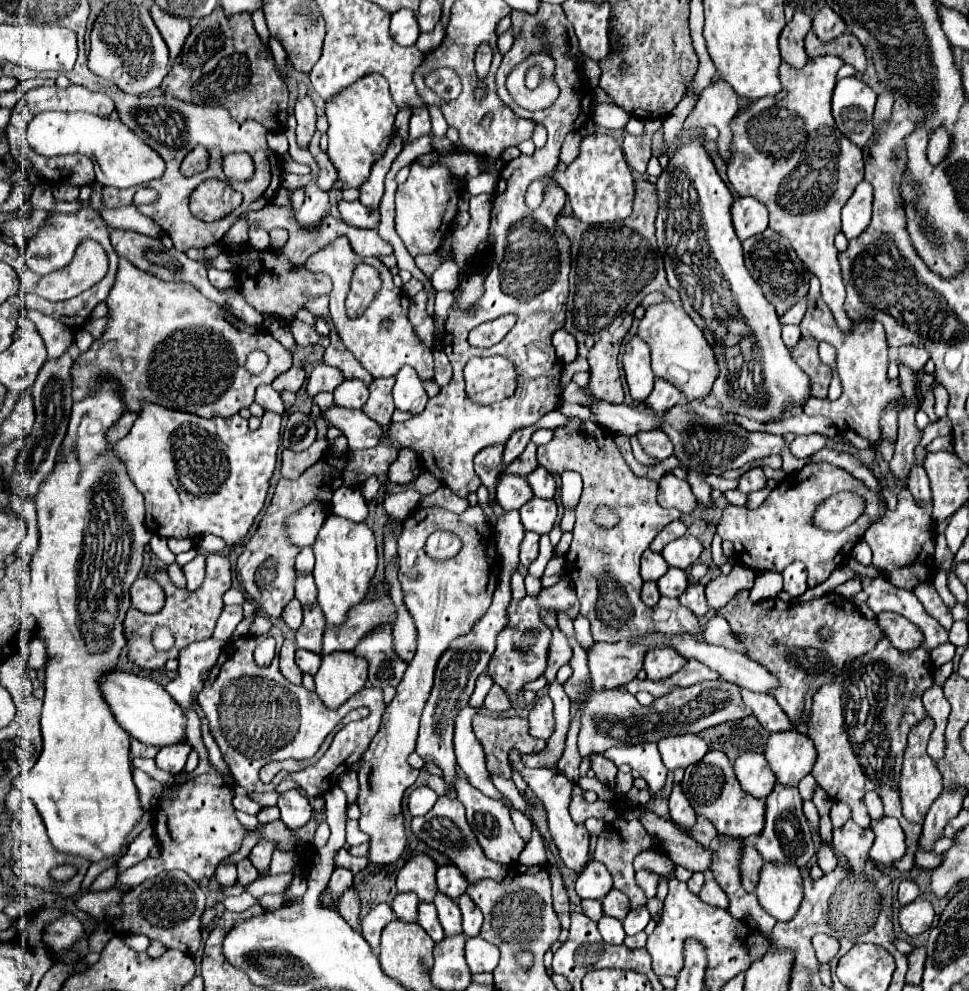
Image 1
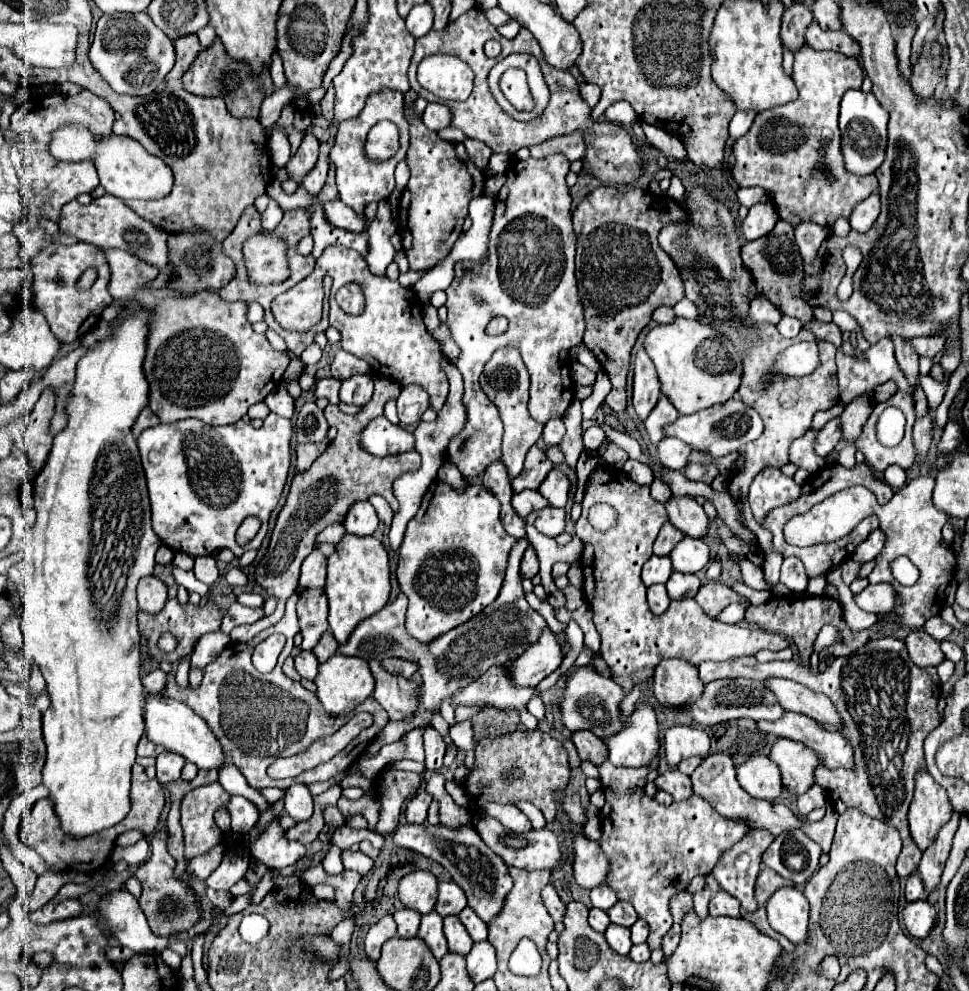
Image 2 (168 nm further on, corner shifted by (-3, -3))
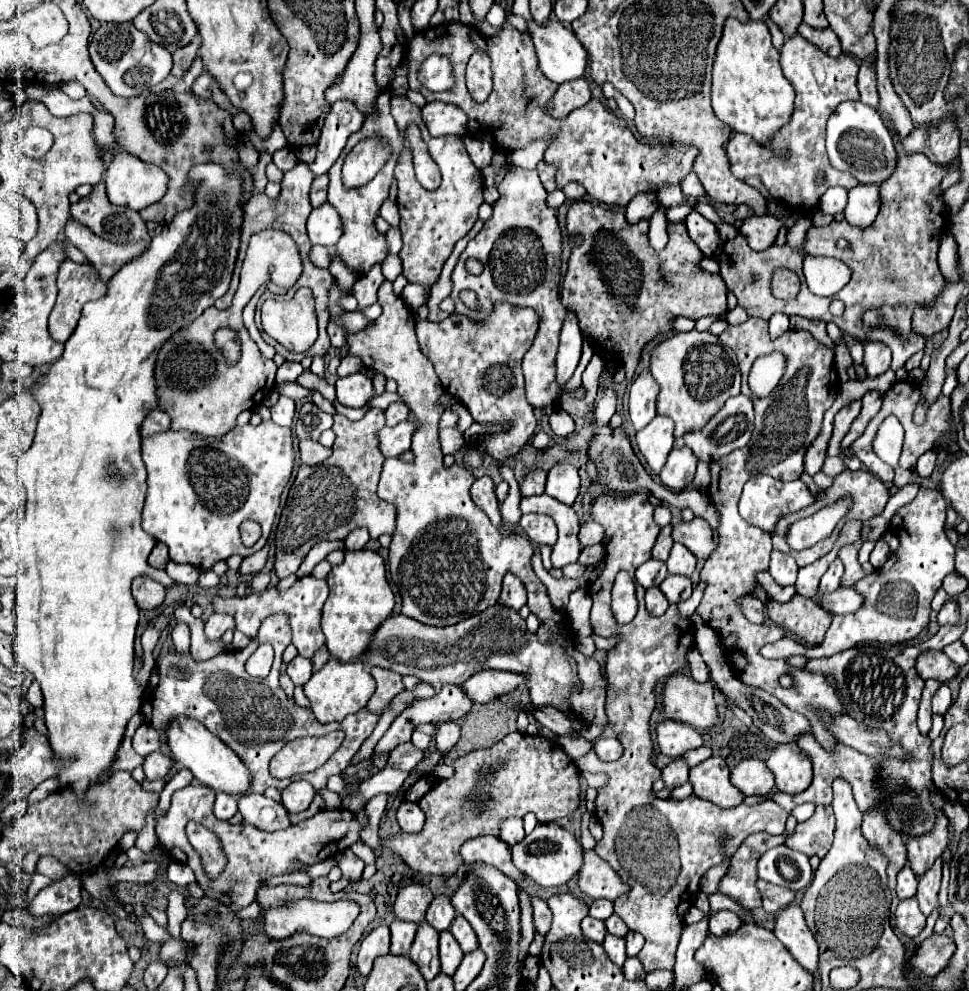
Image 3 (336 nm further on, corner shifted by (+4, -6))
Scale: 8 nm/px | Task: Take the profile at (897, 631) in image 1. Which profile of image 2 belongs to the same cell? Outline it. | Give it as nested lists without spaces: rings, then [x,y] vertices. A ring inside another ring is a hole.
[[[913,630],[907,640],[907,650],[911,660],[919,666],[919,668],[927,668],[927,666],[939,666],[945,660],[945,654],[939,648],[939,642],[933,640],[925,630]]]

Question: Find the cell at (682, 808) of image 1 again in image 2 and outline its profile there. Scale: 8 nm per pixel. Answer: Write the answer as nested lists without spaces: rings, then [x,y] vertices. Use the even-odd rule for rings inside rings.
[[[667,770],[665,774],[661,774],[661,776],[655,780],[655,784],[657,784],[661,790],[667,790],[667,792],[675,798],[675,802],[687,800],[687,798],[693,794],[689,776],[683,774],[683,772],[679,772],[679,770]]]

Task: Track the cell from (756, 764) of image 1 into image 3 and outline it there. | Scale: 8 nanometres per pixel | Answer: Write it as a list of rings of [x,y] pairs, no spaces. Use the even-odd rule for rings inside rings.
[[[746,759],[738,763],[730,775],[730,781],[742,793],[758,797],[766,797],[766,793],[770,793],[770,789],[774,787],[772,771],[766,767],[764,761],[758,759]]]

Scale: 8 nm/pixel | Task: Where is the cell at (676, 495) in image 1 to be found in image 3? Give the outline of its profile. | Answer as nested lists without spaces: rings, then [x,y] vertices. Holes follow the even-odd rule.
[[[702,517],[672,525],[672,539],[686,545],[698,559],[706,559],[716,547],[712,539],[712,529]]]

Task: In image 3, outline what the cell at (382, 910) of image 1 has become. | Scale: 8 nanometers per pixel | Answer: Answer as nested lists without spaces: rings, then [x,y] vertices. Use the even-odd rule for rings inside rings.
[[[386,925],[376,927],[374,931],[370,931],[358,951],[358,971],[362,975],[368,975],[372,969],[372,961],[380,955],[388,955],[390,953],[390,929]]]

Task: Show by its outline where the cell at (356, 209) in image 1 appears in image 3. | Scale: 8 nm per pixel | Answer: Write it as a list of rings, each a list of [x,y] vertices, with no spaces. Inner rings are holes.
[[[324,203],[318,209],[312,209],[308,217],[308,237],[312,245],[334,247],[342,235],[342,221],[332,205]]]

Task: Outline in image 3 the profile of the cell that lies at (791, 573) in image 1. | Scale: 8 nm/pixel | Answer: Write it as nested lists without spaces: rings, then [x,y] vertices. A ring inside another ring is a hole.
[[[774,551],[772,559],[770,559],[770,567],[768,567],[770,575],[774,577],[774,581],[782,587],[786,585],[794,585],[796,583],[796,573],[798,573],[798,565],[794,561],[794,557],[790,553],[780,553]]]

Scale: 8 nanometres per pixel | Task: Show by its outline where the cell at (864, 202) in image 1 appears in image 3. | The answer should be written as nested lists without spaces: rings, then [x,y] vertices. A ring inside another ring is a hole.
[[[858,185],[848,191],[848,205],[844,209],[846,221],[854,227],[870,227],[878,215],[880,199],[876,185]]]

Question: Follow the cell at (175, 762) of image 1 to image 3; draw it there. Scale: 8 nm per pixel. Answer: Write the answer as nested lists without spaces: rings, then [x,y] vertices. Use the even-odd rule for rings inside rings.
[[[156,751],[144,759],[144,773],[146,773],[148,781],[164,779],[172,771],[172,767],[174,767],[174,759],[160,751]]]

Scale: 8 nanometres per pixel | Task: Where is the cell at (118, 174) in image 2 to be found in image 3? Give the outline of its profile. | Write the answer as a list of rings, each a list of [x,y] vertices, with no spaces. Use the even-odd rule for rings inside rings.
[[[120,149],[120,151],[116,151],[116,155],[108,163],[104,183],[106,183],[106,193],[108,193],[108,199],[112,205],[120,205],[120,207],[140,211],[144,207],[160,201],[166,195],[168,175],[160,167],[146,163],[146,161],[138,159],[136,155],[132,157],[132,153]]]

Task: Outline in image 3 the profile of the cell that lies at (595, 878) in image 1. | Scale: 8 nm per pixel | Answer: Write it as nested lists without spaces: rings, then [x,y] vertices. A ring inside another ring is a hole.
[[[594,899],[592,905],[590,905],[590,915],[592,915],[594,919],[604,921],[604,919],[608,919],[612,913],[614,913],[612,901],[608,901],[608,899]]]

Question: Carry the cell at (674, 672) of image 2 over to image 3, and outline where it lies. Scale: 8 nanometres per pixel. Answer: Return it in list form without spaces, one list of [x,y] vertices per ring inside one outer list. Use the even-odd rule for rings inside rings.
[[[674,673],[662,687],[662,709],[668,719],[706,729],[718,721],[712,693],[710,683],[696,683],[684,673]]]

